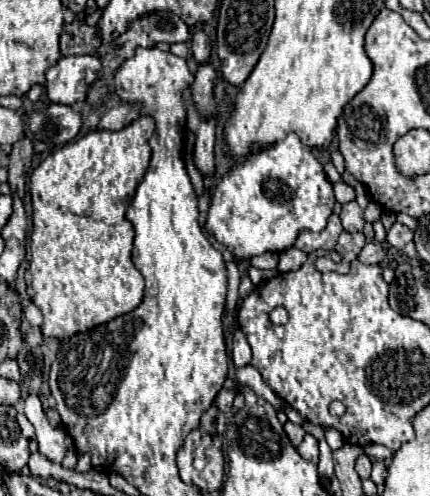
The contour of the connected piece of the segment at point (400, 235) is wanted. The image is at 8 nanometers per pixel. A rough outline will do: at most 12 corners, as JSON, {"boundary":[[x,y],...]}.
{"boundary":[[394,222],[386,240],[396,248],[412,240],[412,230],[404,224]]}

